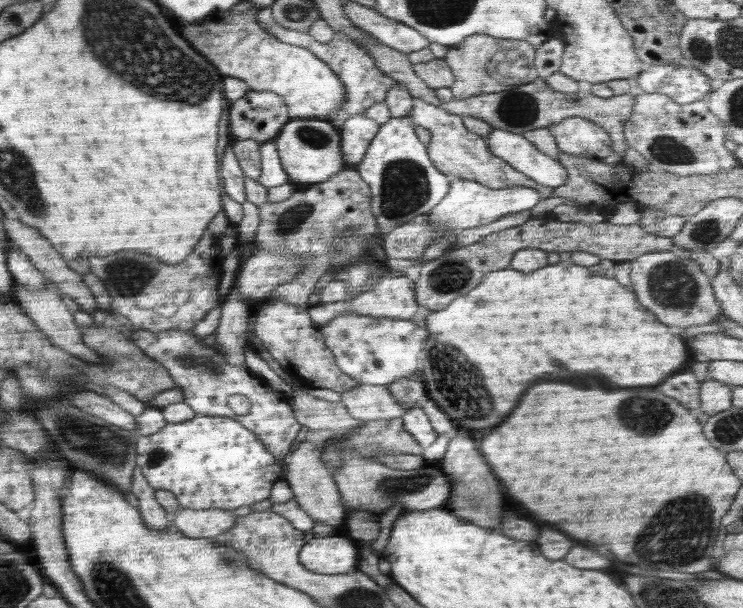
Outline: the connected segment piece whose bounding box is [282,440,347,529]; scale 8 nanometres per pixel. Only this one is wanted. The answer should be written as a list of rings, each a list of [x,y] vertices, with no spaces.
[[[302,441],[297,444],[293,451],[283,456],[282,461],[286,463],[286,480],[292,488],[295,501],[300,508],[308,514],[315,524],[326,524],[334,529],[344,526],[347,511],[341,501],[341,494],[337,483],[333,479],[332,471],[321,459],[319,445]]]

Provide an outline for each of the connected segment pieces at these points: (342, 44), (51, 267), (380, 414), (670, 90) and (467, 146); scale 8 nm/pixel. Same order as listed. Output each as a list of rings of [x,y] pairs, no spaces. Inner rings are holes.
[[[267,10],[258,13],[255,19],[262,28],[271,32],[278,41],[308,49],[308,51],[312,52],[319,60],[328,64],[330,70],[340,78],[340,82],[342,82],[346,91],[346,97],[344,99],[346,103],[342,105],[334,115],[330,115],[330,119],[328,119],[338,132],[342,130],[344,121],[350,118],[350,116],[364,114],[370,106],[374,106],[374,104],[378,104],[378,102],[385,102],[389,87],[398,84],[398,82],[394,81],[391,77],[386,77],[380,69],[376,69],[374,59],[372,59],[356,41],[352,41],[352,39],[341,32],[335,32],[334,39],[332,39],[330,43],[322,44],[312,39],[312,36],[310,36],[308,32],[298,32],[297,30],[281,27]]]
[[[4,215],[2,219],[2,226],[5,230],[5,236],[14,245],[18,245],[21,251],[31,260],[31,263],[45,276],[46,279],[50,279],[55,285],[57,285],[57,292],[61,296],[70,297],[80,305],[80,311],[86,311],[90,314],[98,311],[96,301],[92,295],[92,292],[84,284],[83,277],[74,272],[68,265],[67,260],[50,244],[49,240],[46,240],[39,230],[22,224],[18,219],[11,218]]]
[[[360,383],[357,387],[343,392],[341,401],[352,418],[359,421],[400,418],[406,411],[396,402],[387,385]]]
[[[685,63],[682,66],[657,64],[656,66],[646,67],[632,83],[637,90],[663,94],[669,96],[676,104],[682,105],[706,99],[717,85],[717,83],[706,78],[702,72],[698,72],[696,68],[688,68]]]
[[[415,100],[411,117],[412,125],[416,128],[430,131],[431,139],[427,144],[427,153],[432,164],[444,175],[468,181],[472,180],[491,189],[527,186],[536,189],[541,194],[541,199],[551,196],[554,188],[534,183],[532,179],[528,179],[522,173],[514,170],[507,162],[496,158],[488,150],[484,138],[465,129],[462,117],[450,114],[438,106],[419,103],[418,100]]]

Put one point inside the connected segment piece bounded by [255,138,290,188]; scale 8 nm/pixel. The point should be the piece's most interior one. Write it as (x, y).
(273, 174)

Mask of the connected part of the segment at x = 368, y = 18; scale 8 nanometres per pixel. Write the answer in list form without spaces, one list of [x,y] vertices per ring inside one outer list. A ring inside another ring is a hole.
[[[347,1],[344,12],[355,27],[369,32],[381,44],[398,52],[410,54],[428,48],[431,44],[425,36],[411,26],[384,16],[376,9],[368,8],[363,4]]]

